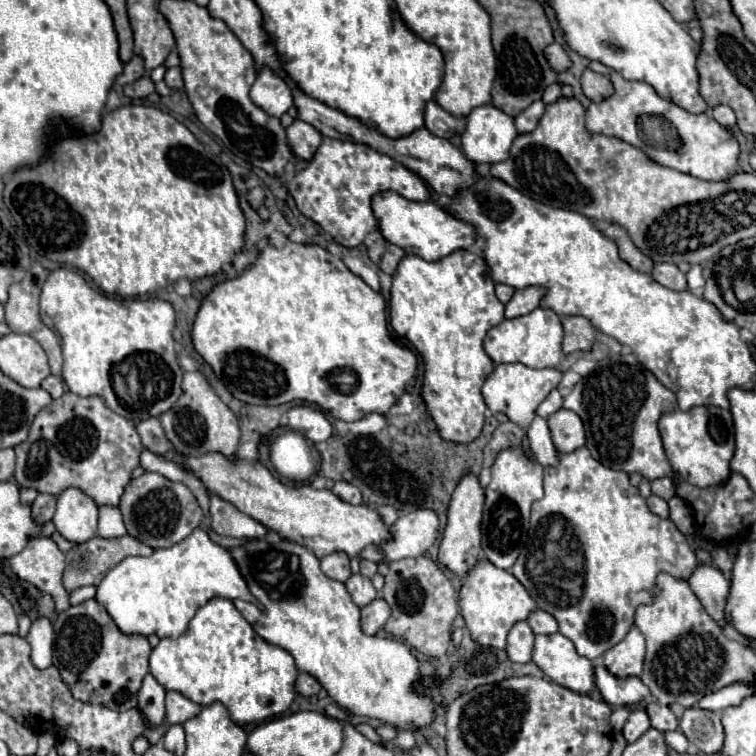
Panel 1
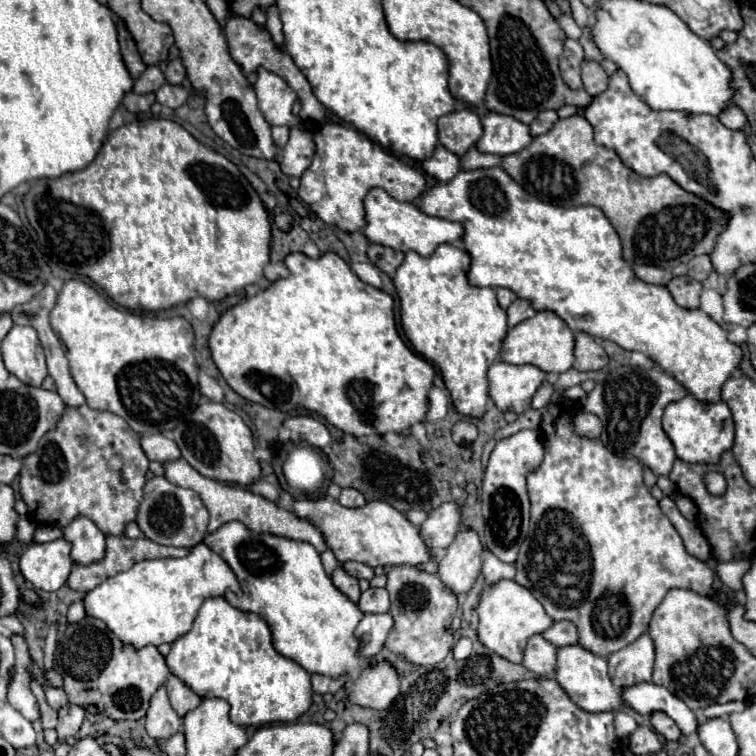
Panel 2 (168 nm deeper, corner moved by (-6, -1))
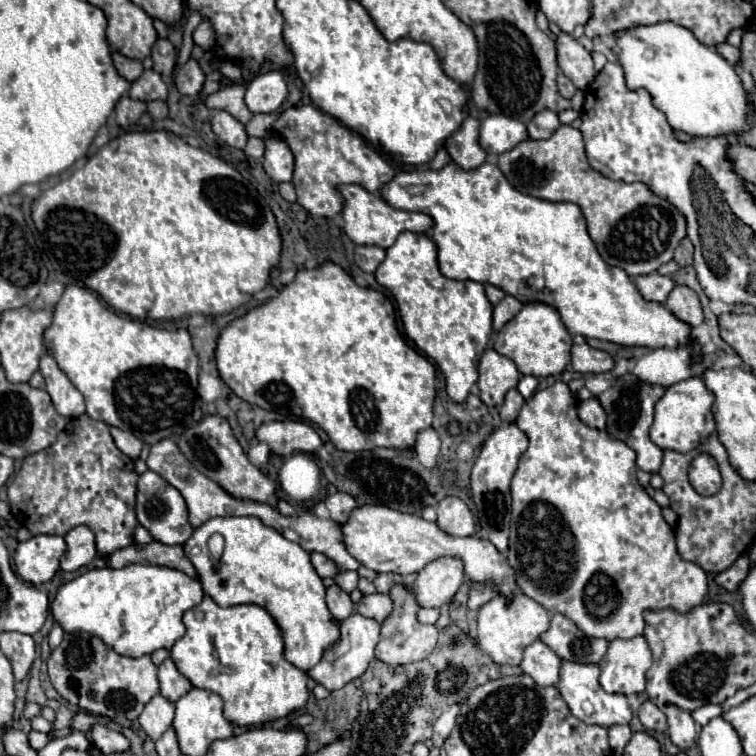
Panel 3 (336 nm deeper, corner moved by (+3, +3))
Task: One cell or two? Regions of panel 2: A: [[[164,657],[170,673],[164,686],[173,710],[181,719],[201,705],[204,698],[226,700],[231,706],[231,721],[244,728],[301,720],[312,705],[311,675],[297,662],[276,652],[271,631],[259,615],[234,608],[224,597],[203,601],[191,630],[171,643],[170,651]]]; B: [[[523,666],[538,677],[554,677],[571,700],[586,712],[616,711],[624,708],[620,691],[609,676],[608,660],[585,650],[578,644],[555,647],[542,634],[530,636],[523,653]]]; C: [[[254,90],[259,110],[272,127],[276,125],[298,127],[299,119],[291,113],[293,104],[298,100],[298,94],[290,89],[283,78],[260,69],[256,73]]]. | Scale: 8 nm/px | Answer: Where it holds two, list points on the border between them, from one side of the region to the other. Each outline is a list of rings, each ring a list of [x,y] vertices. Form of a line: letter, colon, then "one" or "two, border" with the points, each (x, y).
A: two, border (170, 675), (178, 677), (202, 698)
B: two, border (557, 647), (555, 650), (554, 676)
C: one

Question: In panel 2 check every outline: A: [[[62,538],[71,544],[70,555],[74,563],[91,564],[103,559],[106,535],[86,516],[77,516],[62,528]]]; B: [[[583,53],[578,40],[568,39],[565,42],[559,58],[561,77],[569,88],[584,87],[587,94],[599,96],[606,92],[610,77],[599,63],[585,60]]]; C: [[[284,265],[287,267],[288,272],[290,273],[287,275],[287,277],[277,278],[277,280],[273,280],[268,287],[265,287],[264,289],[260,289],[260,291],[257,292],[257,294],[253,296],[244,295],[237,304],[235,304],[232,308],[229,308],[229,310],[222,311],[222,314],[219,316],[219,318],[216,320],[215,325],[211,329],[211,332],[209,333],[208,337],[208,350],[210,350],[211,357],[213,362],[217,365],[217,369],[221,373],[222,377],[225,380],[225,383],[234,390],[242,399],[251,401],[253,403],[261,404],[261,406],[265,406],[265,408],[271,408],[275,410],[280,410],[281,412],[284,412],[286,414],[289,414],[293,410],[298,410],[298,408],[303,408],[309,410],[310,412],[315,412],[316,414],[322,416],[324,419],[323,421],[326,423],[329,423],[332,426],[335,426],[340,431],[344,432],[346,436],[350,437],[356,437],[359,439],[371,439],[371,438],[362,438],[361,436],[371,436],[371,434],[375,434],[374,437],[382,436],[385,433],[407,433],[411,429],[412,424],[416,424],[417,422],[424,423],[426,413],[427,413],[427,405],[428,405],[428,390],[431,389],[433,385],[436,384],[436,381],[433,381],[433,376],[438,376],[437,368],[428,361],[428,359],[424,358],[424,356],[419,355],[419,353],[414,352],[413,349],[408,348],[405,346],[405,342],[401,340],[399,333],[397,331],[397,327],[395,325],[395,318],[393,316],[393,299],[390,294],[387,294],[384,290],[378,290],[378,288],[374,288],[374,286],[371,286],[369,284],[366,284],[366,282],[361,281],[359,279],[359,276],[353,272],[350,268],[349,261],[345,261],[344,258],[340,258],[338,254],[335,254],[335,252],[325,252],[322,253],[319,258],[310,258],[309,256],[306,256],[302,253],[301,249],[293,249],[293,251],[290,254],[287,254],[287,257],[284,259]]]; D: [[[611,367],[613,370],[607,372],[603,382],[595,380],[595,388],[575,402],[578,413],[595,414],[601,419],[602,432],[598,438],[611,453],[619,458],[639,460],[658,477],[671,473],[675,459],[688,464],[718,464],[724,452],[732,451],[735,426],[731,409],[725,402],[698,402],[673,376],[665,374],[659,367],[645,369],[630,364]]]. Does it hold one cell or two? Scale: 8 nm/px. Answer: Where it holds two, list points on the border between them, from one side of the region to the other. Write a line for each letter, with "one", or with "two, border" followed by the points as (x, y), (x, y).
A: one
B: two, border (584, 59), (580, 71), (583, 86)
C: one
D: two, border (688, 393), (681, 399), (669, 403), (661, 417), (662, 429), (670, 440), (677, 458)

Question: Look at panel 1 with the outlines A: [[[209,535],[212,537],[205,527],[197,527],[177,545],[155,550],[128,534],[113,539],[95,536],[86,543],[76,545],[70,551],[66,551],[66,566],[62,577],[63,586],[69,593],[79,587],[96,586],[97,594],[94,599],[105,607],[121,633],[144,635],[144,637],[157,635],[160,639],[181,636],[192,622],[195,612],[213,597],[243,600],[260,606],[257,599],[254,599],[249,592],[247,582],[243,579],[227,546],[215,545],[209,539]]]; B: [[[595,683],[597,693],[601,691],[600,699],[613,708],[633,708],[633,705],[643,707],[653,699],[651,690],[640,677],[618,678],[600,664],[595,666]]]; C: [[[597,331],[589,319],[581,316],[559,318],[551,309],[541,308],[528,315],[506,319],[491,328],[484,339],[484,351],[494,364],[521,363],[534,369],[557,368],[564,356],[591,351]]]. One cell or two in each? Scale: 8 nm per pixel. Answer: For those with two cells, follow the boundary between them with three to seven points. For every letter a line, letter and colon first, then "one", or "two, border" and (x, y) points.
A: two, border (154, 550), (147, 555), (125, 556), (95, 585)
B: one
C: two, border (561, 318), (560, 321), (563, 329), (561, 350), (564, 355)

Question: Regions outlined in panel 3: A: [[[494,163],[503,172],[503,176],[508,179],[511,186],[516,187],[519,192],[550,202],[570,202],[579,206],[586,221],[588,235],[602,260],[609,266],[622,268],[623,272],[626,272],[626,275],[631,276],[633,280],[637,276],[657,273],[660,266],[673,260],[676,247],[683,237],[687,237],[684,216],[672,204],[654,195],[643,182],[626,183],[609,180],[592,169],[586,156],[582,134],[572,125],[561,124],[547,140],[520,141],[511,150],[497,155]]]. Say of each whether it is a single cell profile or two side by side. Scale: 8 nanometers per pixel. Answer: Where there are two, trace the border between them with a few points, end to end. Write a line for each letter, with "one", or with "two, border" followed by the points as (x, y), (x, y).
A: one

